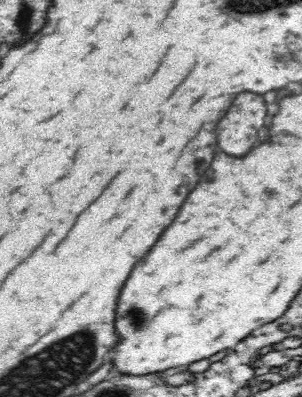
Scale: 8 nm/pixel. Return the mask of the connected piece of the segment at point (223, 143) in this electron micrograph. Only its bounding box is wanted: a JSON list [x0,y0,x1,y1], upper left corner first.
[217,92,267,156]

